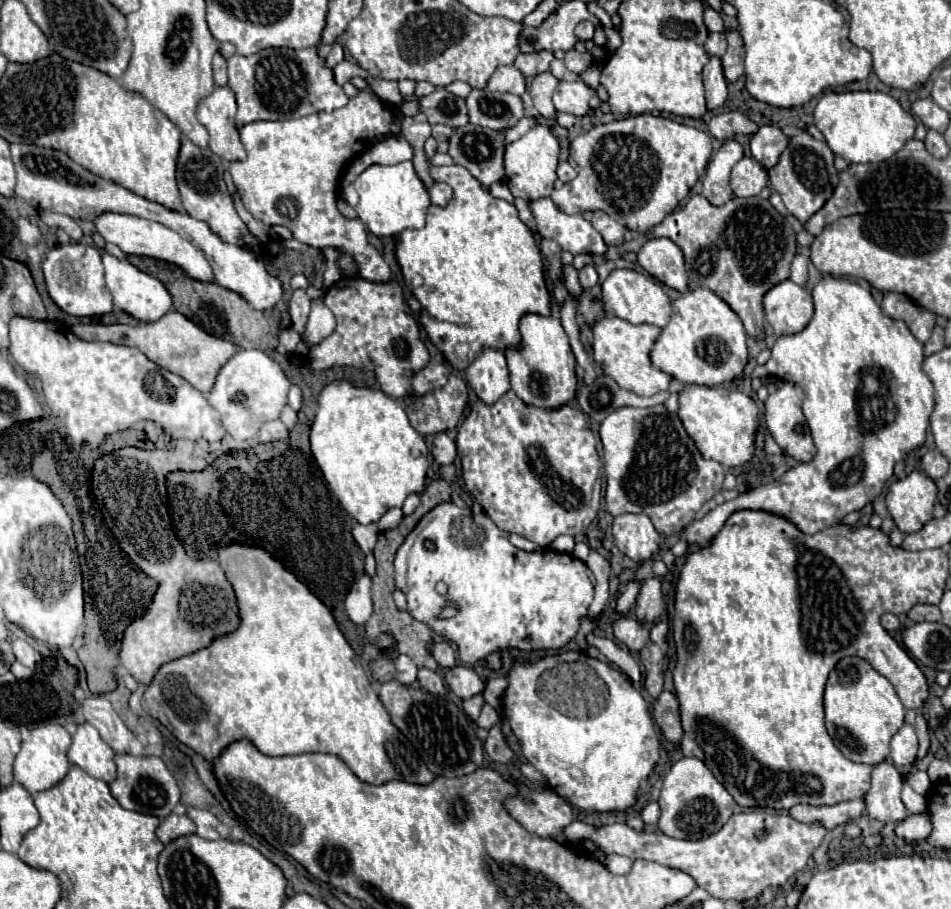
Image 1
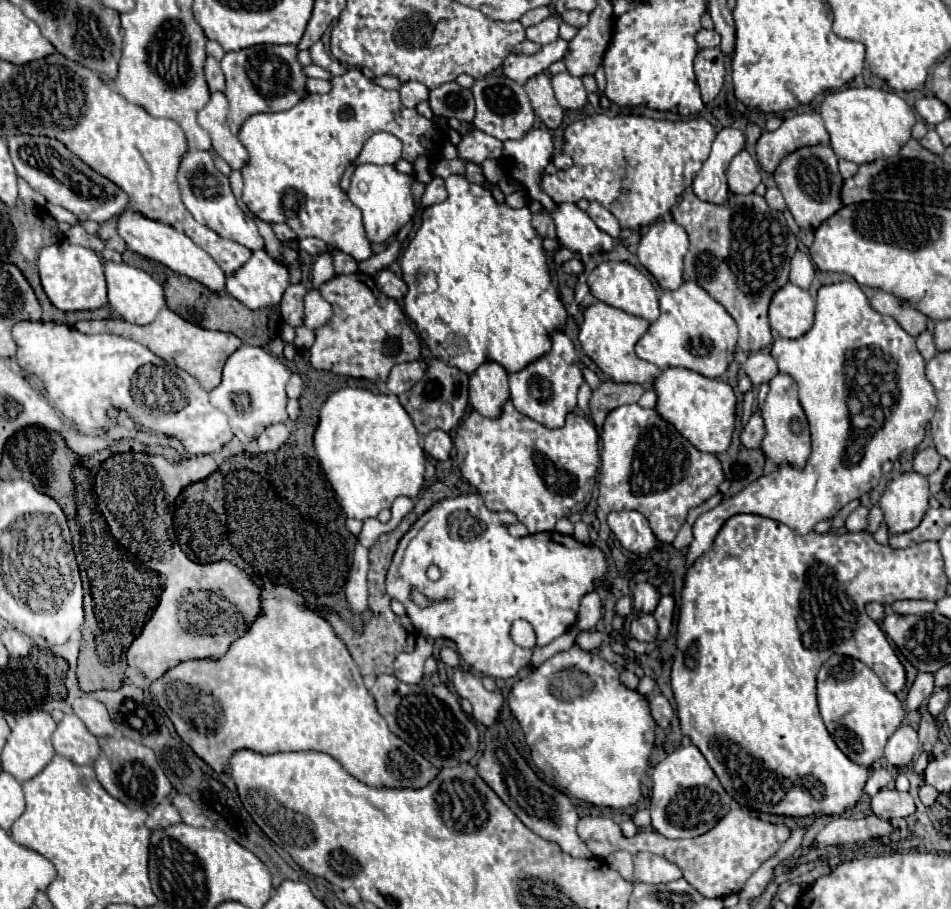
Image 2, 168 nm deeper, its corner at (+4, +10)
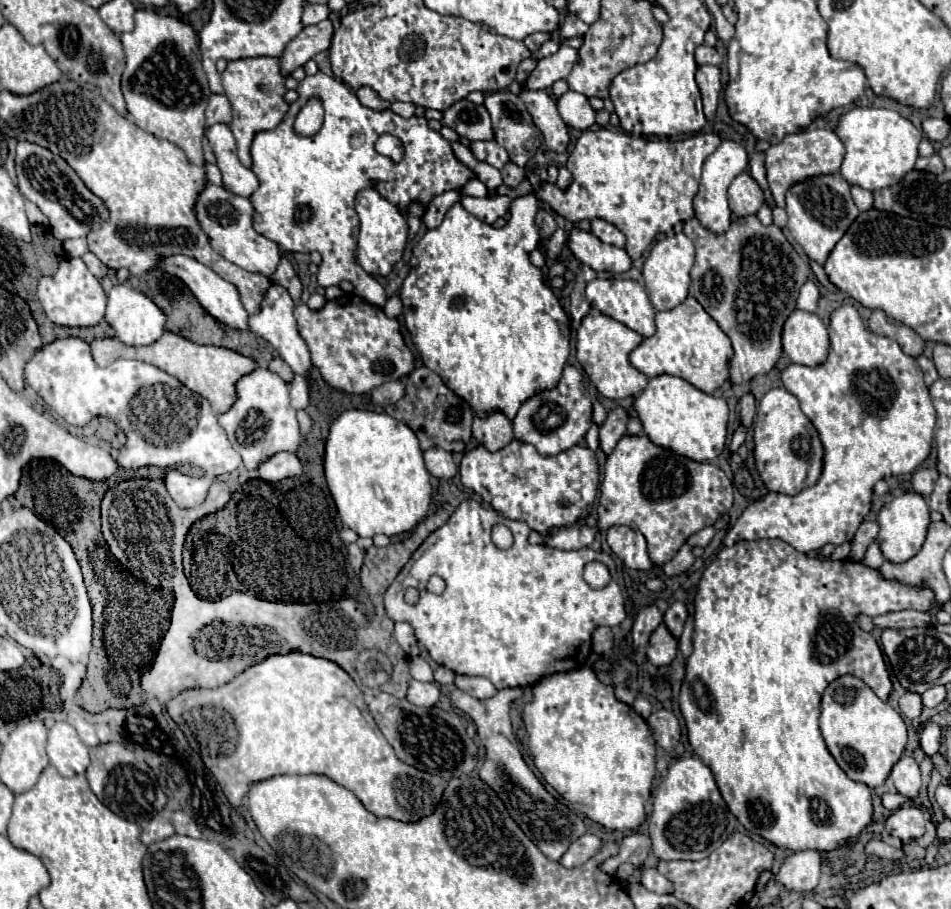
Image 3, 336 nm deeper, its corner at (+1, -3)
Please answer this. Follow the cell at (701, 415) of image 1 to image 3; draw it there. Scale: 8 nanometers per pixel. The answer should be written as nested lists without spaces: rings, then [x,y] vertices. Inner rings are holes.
[[[658,375],[648,379],[648,387],[634,397],[634,409],[642,421],[644,433],[654,445],[694,461],[716,459],[724,449],[728,423],[726,399],[708,395],[680,377]]]

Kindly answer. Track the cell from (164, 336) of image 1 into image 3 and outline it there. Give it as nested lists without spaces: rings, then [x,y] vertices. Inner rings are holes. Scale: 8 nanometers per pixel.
[[[164,333],[156,343],[146,345],[146,347],[128,347],[120,343],[118,339],[94,339],[90,343],[92,347],[92,357],[96,365],[108,367],[116,359],[138,359],[144,363],[150,363],[168,375],[176,377],[182,385],[186,385],[190,391],[202,395],[204,399],[210,401],[214,413],[226,413],[234,401],[236,401],[236,383],[240,377],[252,373],[256,369],[256,363],[240,353],[232,353],[230,349],[220,349],[220,347],[208,347],[208,345],[196,345],[180,335],[174,333]]]

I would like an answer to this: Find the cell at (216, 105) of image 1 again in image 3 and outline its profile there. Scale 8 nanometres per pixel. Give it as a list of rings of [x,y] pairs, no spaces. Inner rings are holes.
[[[216,123],[208,129],[206,137],[216,155],[216,165],[222,173],[224,189],[240,197],[250,197],[258,189],[258,179],[250,169],[246,169],[240,163],[236,155],[236,141],[230,127]]]

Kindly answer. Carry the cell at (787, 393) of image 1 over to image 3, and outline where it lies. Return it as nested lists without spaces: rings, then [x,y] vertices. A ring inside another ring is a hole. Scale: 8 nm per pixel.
[[[784,387],[770,389],[754,419],[754,461],[756,471],[768,491],[796,495],[816,485],[824,467],[824,447],[812,421],[802,413],[798,399]]]

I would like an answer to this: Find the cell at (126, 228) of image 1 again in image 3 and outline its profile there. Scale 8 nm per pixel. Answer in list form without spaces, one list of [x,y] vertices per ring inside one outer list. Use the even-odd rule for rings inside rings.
[[[174,255],[174,257],[162,259],[162,269],[168,271],[168,273],[172,273],[172,275],[176,275],[176,277],[180,277],[180,279],[190,287],[190,291],[194,293],[194,297],[198,299],[198,303],[200,303],[216,321],[220,321],[220,323],[224,323],[224,325],[228,325],[228,327],[232,327],[232,329],[248,329],[248,313],[246,313],[246,309],[244,309],[244,305],[242,305],[242,301],[240,301],[238,289],[236,289],[232,283],[224,281],[218,273],[214,273],[214,271],[208,269],[206,265],[198,263],[196,259],[184,257],[184,255]]]

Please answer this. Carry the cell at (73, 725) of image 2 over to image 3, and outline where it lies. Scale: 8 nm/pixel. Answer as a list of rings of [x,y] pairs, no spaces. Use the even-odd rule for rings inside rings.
[[[58,721],[48,731],[46,753],[50,763],[58,769],[64,777],[82,775],[90,765],[88,747],[78,739],[78,733],[72,725]]]

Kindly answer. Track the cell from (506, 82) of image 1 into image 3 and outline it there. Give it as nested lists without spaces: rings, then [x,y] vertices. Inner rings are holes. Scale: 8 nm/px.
[[[560,45],[560,49],[544,59],[538,59],[536,69],[530,73],[528,81],[526,81],[526,89],[548,89],[552,87],[554,81],[558,79],[566,79],[574,67],[578,59],[578,51],[568,47],[568,45]]]

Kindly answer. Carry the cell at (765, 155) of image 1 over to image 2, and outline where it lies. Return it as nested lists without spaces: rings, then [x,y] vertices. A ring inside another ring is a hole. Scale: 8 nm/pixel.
[[[817,112],[811,114],[795,114],[783,120],[781,128],[775,132],[763,132],[755,144],[757,162],[763,170],[773,172],[785,152],[793,152],[793,148],[801,148],[805,144],[825,144],[829,142],[829,134],[821,124],[821,116]]]

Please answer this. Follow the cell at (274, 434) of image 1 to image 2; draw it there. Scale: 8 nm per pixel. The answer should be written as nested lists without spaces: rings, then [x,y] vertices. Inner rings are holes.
[[[287,422],[267,426],[267,428],[261,432],[261,436],[257,438],[259,450],[261,450],[261,452],[273,452],[273,450],[277,450],[281,444],[285,444],[285,440],[289,438],[289,432],[291,432],[291,428],[289,428]]]

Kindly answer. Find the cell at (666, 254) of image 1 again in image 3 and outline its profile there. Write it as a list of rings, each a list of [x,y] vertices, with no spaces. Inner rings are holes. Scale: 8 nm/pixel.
[[[674,235],[670,239],[658,241],[652,249],[650,255],[646,257],[642,275],[646,283],[646,291],[650,295],[652,305],[656,311],[668,311],[680,305],[688,297],[688,287],[690,287],[690,269],[694,263],[694,243],[684,235]]]

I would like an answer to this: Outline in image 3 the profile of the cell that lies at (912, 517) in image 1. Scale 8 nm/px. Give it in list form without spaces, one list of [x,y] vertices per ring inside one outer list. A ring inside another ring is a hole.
[[[904,493],[882,507],[878,515],[878,525],[880,525],[880,531],[878,531],[876,543],[880,545],[884,559],[890,563],[904,563],[912,559],[926,541],[926,529],[930,525],[928,503],[918,493]]]

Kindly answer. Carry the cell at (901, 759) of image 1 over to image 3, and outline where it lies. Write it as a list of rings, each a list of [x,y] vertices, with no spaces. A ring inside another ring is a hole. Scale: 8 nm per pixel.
[[[904,755],[892,767],[890,779],[894,781],[894,787],[898,789],[898,793],[908,797],[908,799],[914,799],[918,795],[918,791],[920,791],[920,783],[922,783],[920,781],[920,767],[912,757]]]

